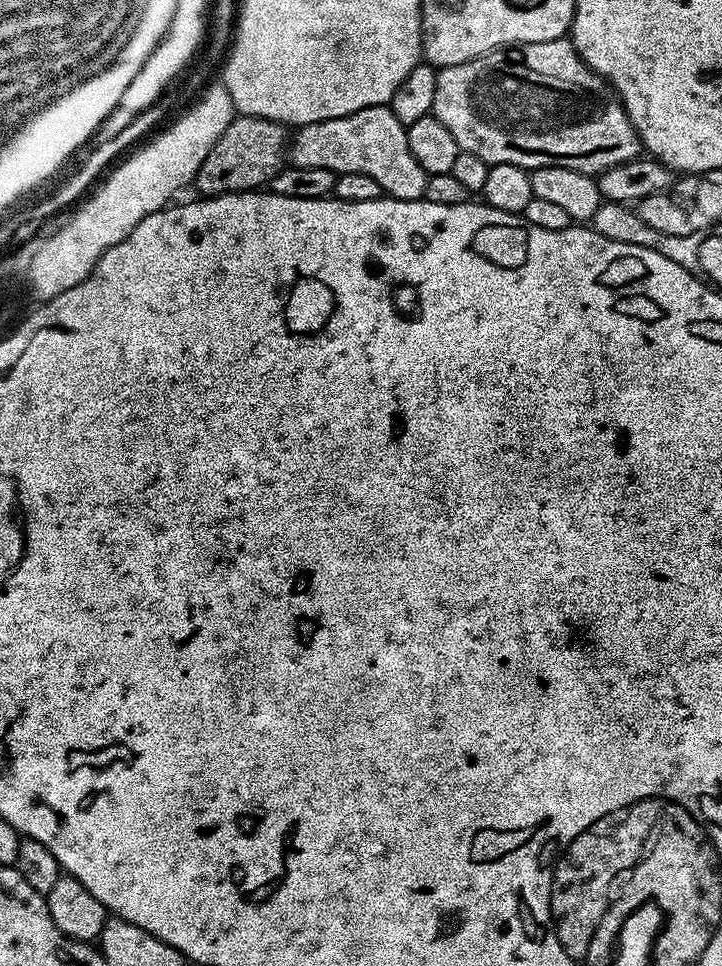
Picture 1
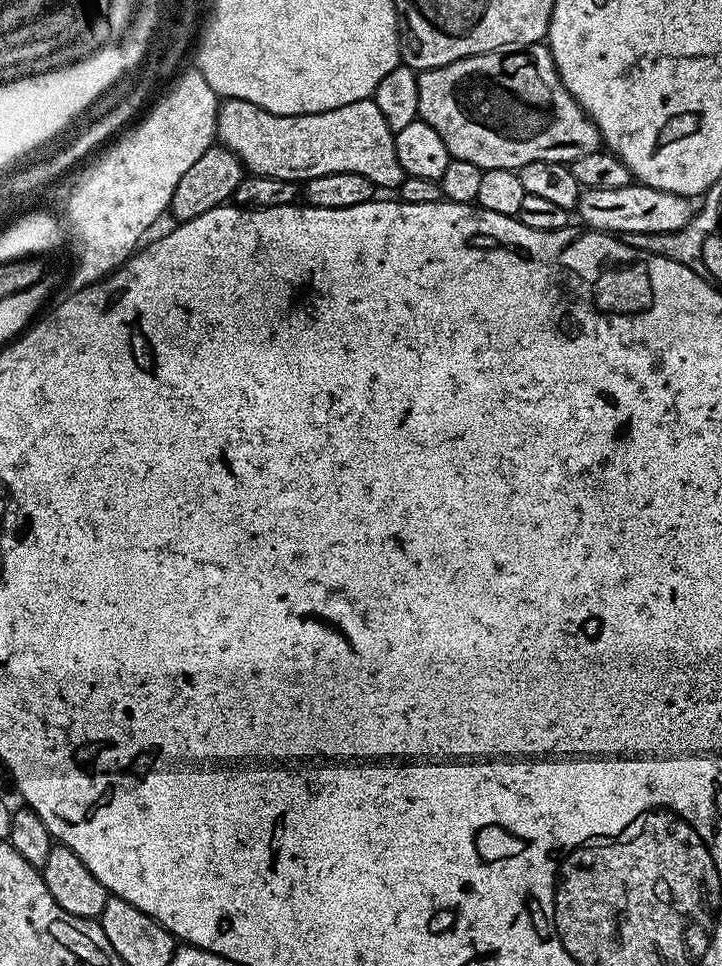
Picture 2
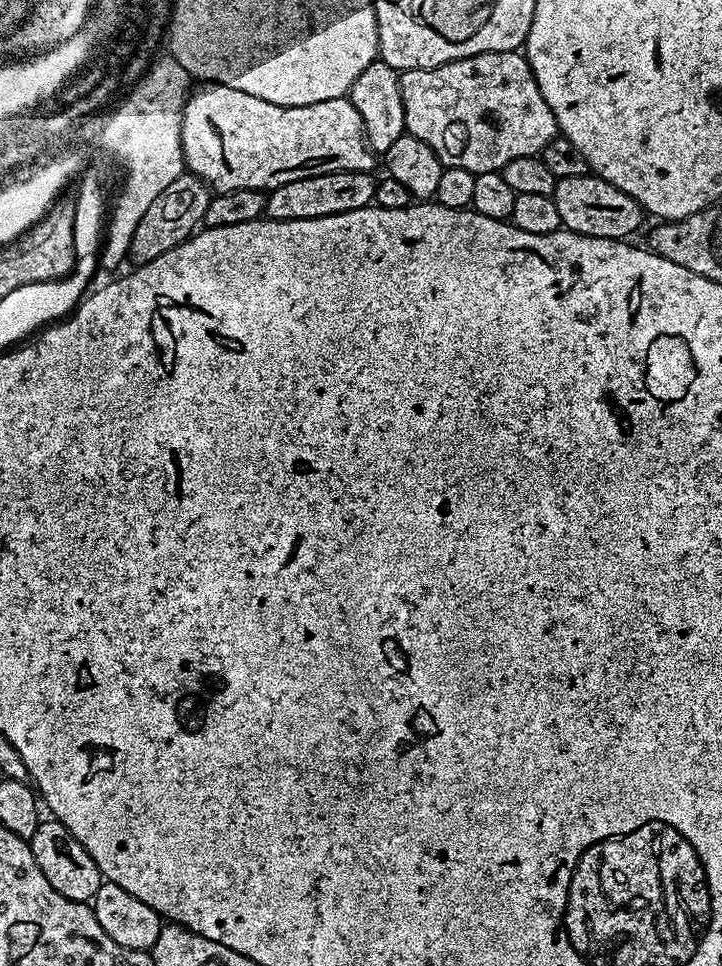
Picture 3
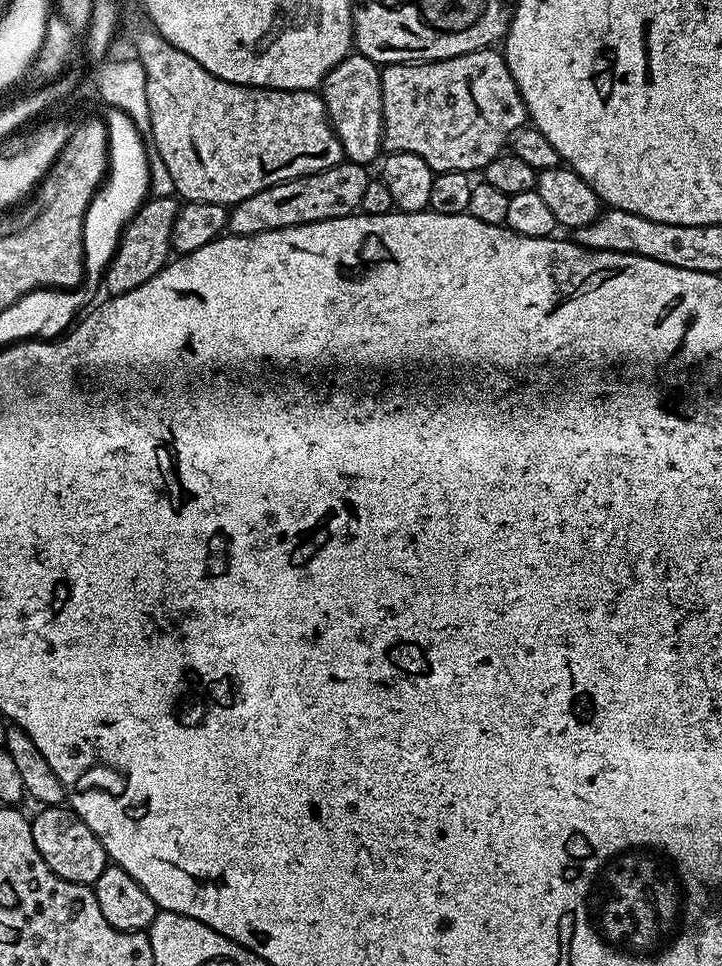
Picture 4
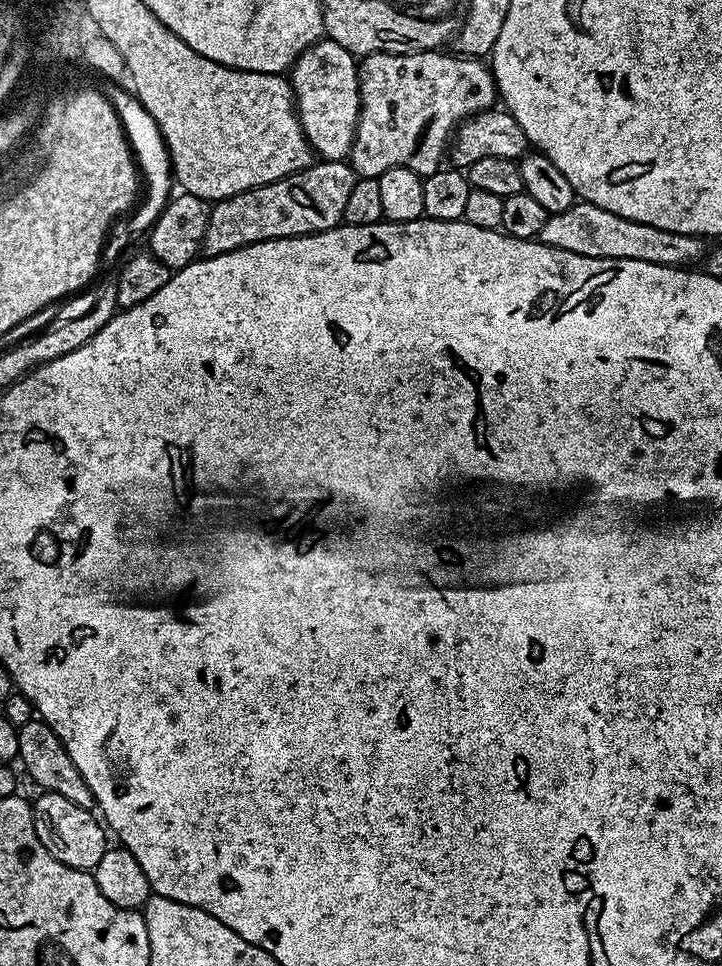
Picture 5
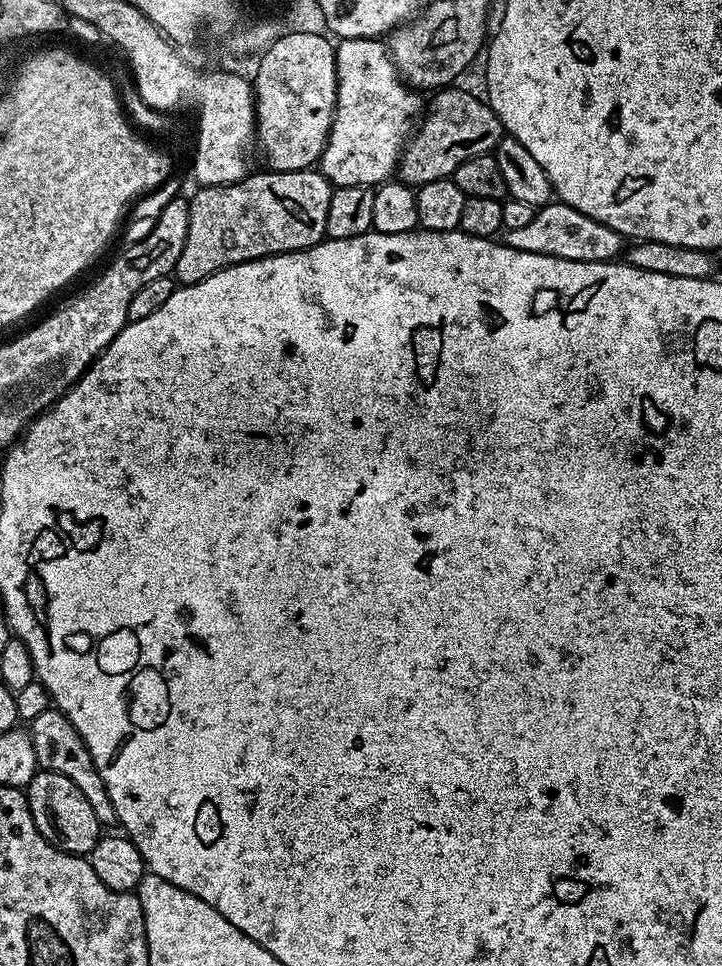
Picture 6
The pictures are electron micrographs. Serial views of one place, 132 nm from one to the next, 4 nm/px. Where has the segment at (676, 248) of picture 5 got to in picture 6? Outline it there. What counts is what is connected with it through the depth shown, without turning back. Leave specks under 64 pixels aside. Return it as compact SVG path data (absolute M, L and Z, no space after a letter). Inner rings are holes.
M559 202L546 204L542 208L536 209L536 216L526 226L521 226L518 230L507 230L502 236L503 243L510 245L514 250L526 250L526 254L546 254L554 258L566 258L574 262L598 262L599 260L615 261L616 256L625 251L625 237L618 234L618 230L610 230L602 226L602 222L594 222L594 218L586 218L578 210Z

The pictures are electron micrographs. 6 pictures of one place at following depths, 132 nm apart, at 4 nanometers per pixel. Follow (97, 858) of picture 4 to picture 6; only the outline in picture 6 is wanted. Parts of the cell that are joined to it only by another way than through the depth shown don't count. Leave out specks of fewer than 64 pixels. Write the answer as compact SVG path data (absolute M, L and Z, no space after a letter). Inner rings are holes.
M37 771L34 779L28 783L26 795L34 826L55 848L61 848L63 852L73 852L75 856L87 857L91 854L100 841L102 825L86 794L82 794L82 790L78 790L78 786L74 786L74 782L66 778L66 774Z

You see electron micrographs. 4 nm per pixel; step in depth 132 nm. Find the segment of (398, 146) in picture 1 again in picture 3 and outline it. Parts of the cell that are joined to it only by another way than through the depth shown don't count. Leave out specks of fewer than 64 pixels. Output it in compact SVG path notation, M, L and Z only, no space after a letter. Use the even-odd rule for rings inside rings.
M204 82L199 87L184 103L184 117L180 127L182 154L185 169L203 180L213 193L251 188L271 190L286 186L286 182L314 178L318 174L342 170L372 172L375 164L378 164L377 157L368 147L362 114L354 110L347 96L314 102L310 106L274 106L274 102L254 98L254 94L242 94L242 90L234 90L230 86Z

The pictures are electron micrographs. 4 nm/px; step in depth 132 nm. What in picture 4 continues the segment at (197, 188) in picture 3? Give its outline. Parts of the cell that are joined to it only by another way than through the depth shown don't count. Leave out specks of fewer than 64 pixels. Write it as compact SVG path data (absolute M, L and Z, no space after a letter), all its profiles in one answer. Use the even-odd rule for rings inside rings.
M175 195L152 196L132 215L132 221L124 227L120 245L116 247L102 281L103 287L109 288L112 296L126 294L142 286L142 282L150 282L150 278L154 278L154 274L161 272L164 265L169 263L174 252L172 231L176 216L180 212L180 205L181 201Z

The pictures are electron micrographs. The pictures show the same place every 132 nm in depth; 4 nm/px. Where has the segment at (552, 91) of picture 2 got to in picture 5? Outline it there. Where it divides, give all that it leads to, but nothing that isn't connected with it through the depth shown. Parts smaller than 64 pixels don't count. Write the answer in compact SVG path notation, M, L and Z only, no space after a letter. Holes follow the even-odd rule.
M429 50L426 52L371 52L370 55L363 57L359 61L358 71L360 74L360 117L356 123L356 133L350 153L350 163L352 169L356 171L360 178L379 178L386 174L386 170L391 168L409 168L414 170L421 178L440 171L442 161L445 159L446 149L450 144L450 137L455 129L460 127L461 123L468 117L475 116L478 112L487 112L493 107L492 103L497 103L498 93L496 91L496 80L492 76L491 67L483 59L469 58L459 54L447 56L444 50Z

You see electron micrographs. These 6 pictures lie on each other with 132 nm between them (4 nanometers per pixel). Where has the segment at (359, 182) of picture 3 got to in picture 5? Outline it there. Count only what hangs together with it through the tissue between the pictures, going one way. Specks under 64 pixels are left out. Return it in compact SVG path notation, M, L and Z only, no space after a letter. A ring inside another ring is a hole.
M320 160L278 182L270 182L266 186L251 188L237 196L215 201L208 214L208 225L202 245L203 255L217 256L263 240L277 240L287 236L309 236L315 232L338 228L344 218L346 198L350 198L350 190L354 190L357 179L356 171L352 169L351 163L342 160Z

